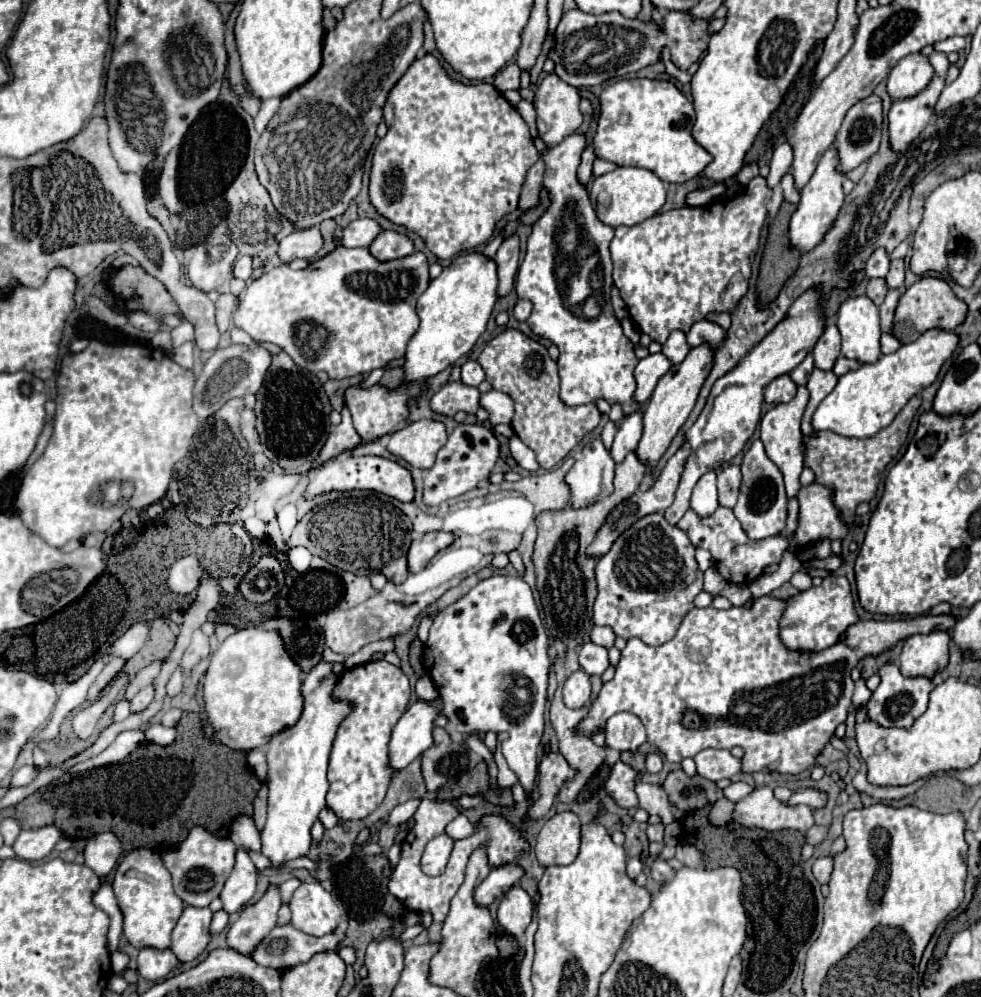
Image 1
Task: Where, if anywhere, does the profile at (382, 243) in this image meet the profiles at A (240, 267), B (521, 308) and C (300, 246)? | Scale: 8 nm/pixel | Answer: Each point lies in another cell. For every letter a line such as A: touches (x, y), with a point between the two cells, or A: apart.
A: apart
B: apart
C: apart

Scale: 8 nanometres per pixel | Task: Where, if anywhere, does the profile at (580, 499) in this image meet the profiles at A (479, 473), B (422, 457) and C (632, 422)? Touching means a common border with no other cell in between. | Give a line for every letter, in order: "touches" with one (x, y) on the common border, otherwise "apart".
A: apart
B: apart
C: touches (612, 458)

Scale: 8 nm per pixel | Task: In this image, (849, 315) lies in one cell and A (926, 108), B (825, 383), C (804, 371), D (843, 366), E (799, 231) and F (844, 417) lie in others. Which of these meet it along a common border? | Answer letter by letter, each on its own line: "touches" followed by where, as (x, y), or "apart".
A: apart
B: apart
C: apart
D: touches (851, 358)
E: apart
F: touches (872, 361)

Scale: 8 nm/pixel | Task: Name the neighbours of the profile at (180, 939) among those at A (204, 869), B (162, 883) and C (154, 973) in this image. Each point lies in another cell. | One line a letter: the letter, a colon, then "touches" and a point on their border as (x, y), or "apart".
A: touches (195, 906)
B: touches (175, 925)
C: touches (174, 954)

